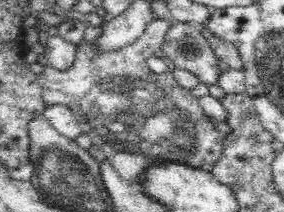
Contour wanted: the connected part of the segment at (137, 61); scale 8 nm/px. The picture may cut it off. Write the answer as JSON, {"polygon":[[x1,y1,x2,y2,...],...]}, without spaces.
{"polygon":[[153,18,136,41,108,51,101,50,94,41,79,41,76,44,75,63,69,70,61,72,49,64,43,64,42,71,35,80,42,88,41,98,46,107,61,104,75,114,84,132,74,140,76,144,87,149,87,153,95,161,109,161,120,177,134,186,143,186,148,182,149,168,165,166,167,162,175,162,189,168,210,169,221,158,226,140,225,134,215,128,214,118,205,114,197,101,198,98,179,86,173,74,175,65,163,57,161,43,170,24,170,18]]}

